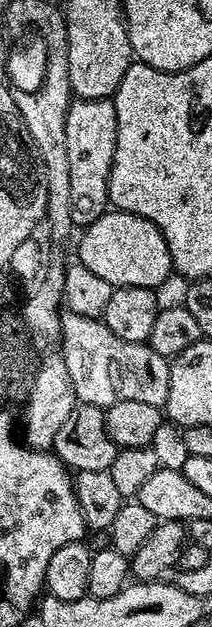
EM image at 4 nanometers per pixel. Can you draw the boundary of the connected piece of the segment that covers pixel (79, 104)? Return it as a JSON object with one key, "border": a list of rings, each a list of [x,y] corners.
{"border":[[[80,98],[72,101],[69,112],[65,116],[65,148],[69,151],[69,189],[71,189],[72,199],[72,227],[86,228],[89,224],[93,224],[93,220],[97,220],[101,215],[107,213],[109,209],[109,176],[111,175],[111,165],[113,164],[113,152],[117,148],[117,108],[111,98]]]}

